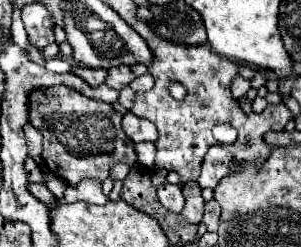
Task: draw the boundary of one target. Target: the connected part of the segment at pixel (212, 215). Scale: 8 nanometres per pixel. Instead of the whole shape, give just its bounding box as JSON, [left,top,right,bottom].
[203,199,221,231]

